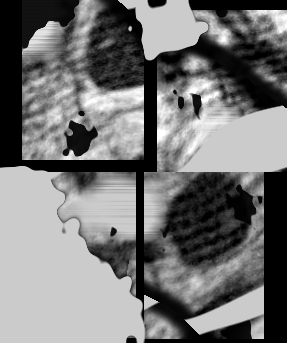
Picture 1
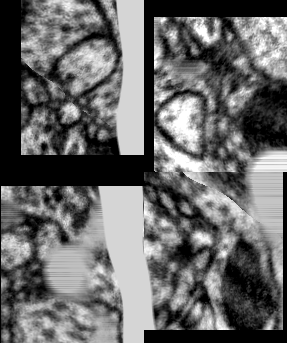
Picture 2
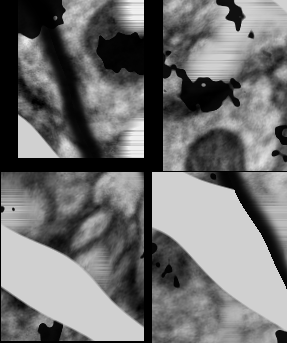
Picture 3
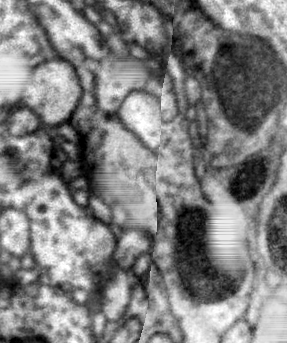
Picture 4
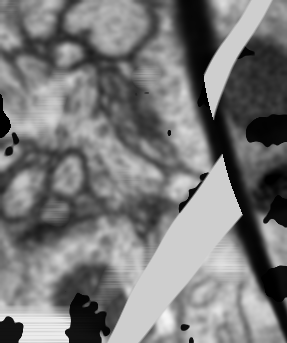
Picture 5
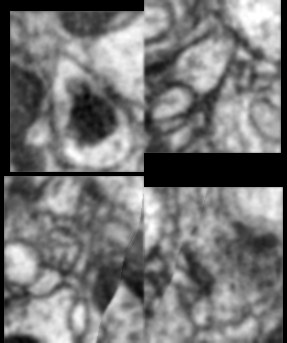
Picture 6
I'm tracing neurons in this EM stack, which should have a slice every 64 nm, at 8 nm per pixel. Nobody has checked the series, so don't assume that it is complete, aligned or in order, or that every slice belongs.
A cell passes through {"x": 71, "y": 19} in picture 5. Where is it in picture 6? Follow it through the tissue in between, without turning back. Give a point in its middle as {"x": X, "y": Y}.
{"x": 203, "y": 66}

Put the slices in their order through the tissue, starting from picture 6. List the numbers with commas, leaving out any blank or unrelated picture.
6, 3, 1, 5, 4, 2

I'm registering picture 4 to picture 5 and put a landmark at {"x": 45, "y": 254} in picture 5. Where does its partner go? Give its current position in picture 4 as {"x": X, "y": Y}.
{"x": 0, "y": 309}

